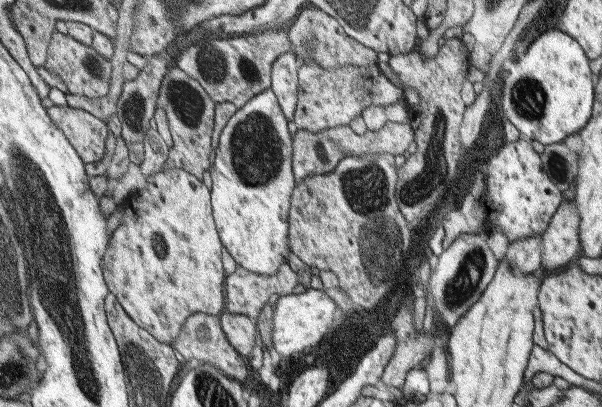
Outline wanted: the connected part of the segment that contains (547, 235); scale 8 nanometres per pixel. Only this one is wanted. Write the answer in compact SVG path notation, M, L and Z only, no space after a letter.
M573 201L562 202L550 218L548 228L541 233L542 251L541 264L545 270L555 269L556 267L567 265L570 260L573 260L580 250L579 242L579 213Z

